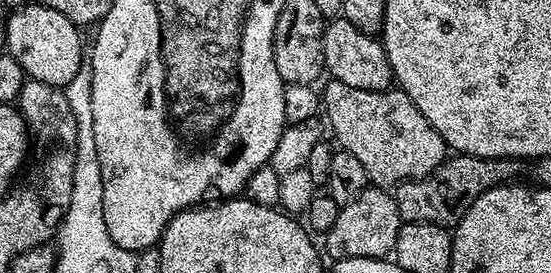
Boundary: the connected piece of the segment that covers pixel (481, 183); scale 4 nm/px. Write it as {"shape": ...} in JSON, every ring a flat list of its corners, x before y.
{"shape":[[452,153,426,178,400,182,394,187,393,197,397,212,403,222,454,227,479,194,488,187,508,183,522,168,524,171,525,162,522,158,482,158,476,154]]}

